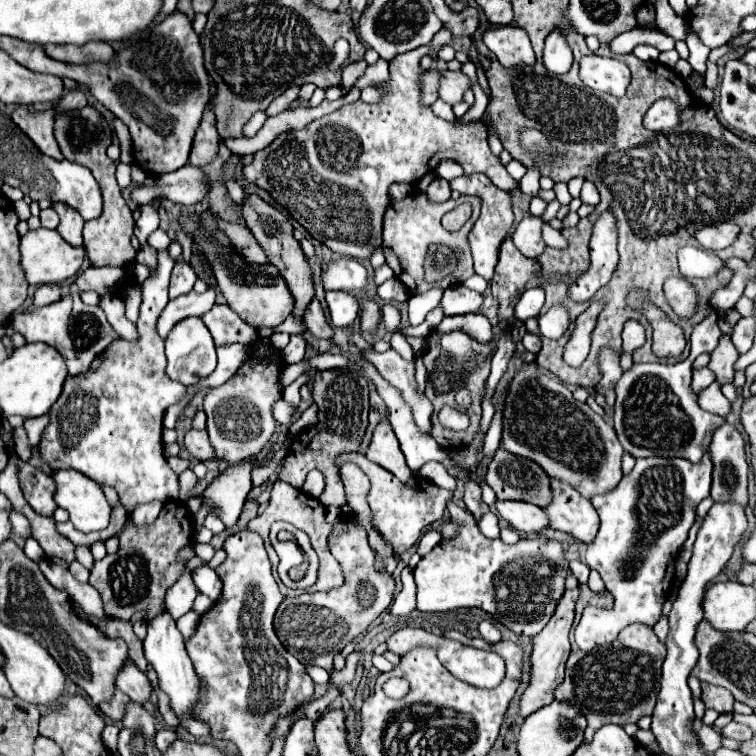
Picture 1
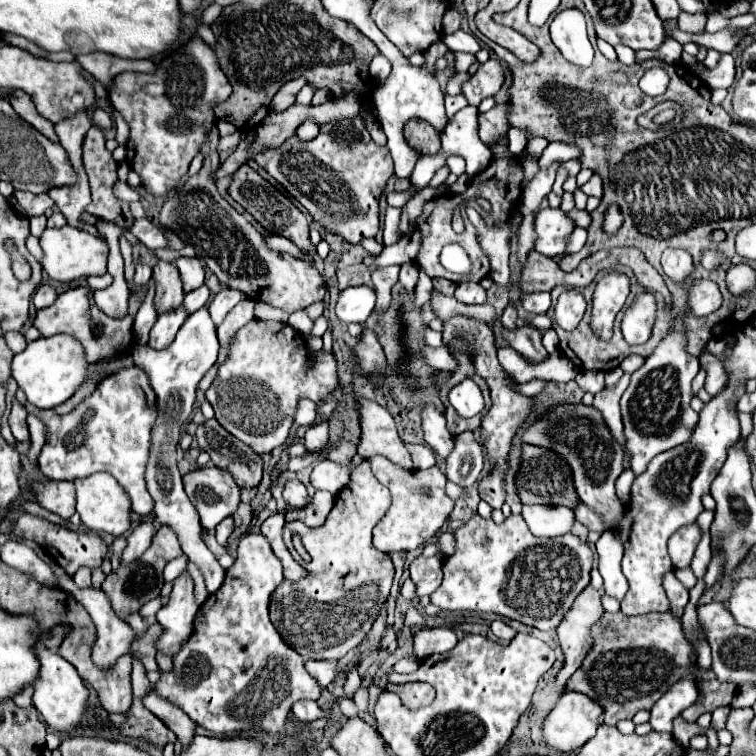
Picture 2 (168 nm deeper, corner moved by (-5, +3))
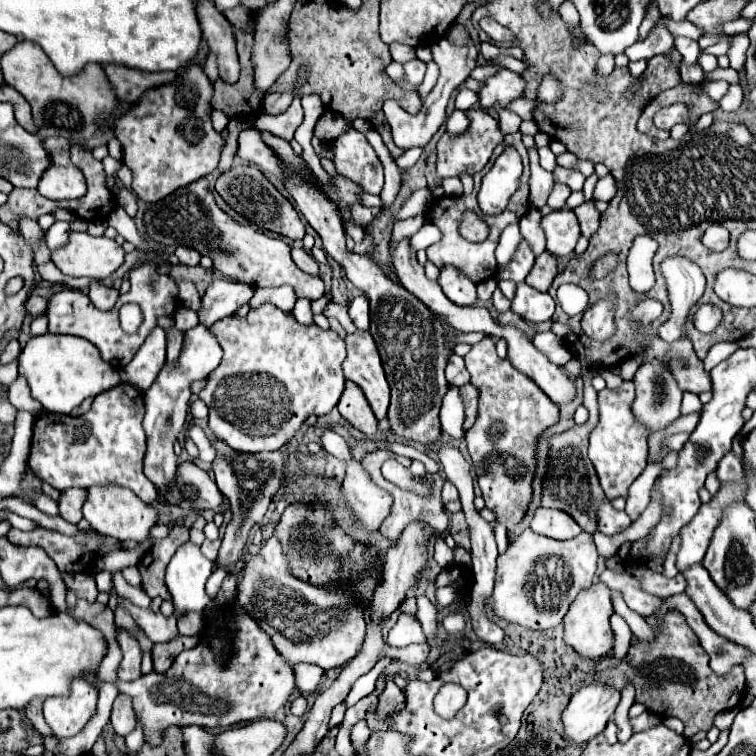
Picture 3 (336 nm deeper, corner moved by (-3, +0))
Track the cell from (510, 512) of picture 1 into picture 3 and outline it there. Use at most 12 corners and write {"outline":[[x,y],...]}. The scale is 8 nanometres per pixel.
{"outline":[[537,509],[531,529],[551,539],[573,539],[583,531],[559,509]]}

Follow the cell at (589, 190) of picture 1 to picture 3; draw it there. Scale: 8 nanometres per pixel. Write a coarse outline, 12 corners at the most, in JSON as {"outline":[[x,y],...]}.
{"outline":[[601,177],[593,197],[597,201],[611,201],[617,193],[615,179]]}

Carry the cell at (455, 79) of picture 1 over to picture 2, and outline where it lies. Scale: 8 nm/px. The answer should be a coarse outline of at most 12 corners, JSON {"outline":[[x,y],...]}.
{"outline":[[487,60],[463,84],[463,96],[479,106],[495,96],[505,72],[497,60]]}

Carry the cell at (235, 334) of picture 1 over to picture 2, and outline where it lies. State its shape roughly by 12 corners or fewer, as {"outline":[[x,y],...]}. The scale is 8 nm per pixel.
{"outline":[[223,288],[209,302],[215,326],[225,320],[241,292]]}

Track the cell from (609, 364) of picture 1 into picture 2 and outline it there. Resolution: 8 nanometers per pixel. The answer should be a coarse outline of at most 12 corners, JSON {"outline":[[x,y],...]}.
{"outline":[[623,374],[617,386],[595,396],[593,406],[601,410],[605,424],[623,444],[623,422],[619,398],[629,386]]}

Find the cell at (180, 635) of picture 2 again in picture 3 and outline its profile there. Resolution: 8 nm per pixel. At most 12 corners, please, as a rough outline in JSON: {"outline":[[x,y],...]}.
{"outline":[[187,541],[167,565],[175,615],[203,611],[213,561]]}

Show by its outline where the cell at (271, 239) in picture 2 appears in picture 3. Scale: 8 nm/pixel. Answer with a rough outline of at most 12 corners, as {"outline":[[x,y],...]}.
{"outline":[[293,247],[295,263],[311,275],[321,275],[317,261],[305,251]]}

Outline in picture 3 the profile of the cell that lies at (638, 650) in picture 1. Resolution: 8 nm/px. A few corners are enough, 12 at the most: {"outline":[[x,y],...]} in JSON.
{"outline":[[681,613],[647,617],[655,643],[607,655],[597,681],[623,689],[685,737],[741,703],[745,673],[717,675]]}

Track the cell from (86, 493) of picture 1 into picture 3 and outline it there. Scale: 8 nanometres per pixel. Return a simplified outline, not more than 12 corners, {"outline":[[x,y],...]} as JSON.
{"outline":[[91,487],[83,517],[117,541],[145,541],[159,519],[123,487]]}

